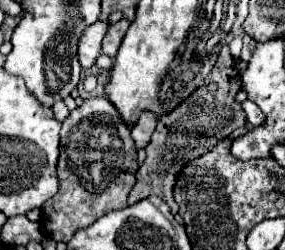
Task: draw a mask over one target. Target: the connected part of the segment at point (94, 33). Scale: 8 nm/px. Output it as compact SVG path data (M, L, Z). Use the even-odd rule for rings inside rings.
M95 22L89 28L83 30L81 38L79 38L79 62L83 68L91 68L97 60L97 56L101 54L101 40L107 32L107 24L105 22Z

